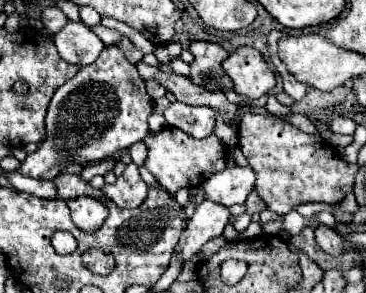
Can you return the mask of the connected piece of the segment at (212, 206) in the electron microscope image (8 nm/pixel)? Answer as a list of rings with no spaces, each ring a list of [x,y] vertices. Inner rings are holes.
[[[210,199],[202,201],[180,237],[178,251],[182,253],[182,259],[188,261],[196,251],[202,249],[206,241],[222,235],[228,221],[230,221],[228,207],[222,207],[220,203],[214,203]]]

